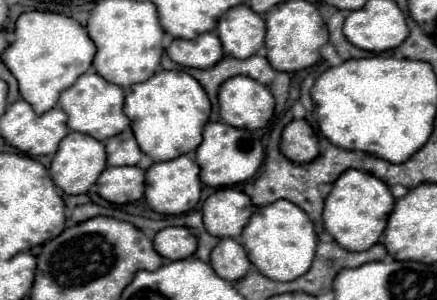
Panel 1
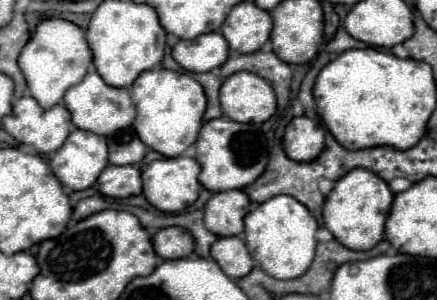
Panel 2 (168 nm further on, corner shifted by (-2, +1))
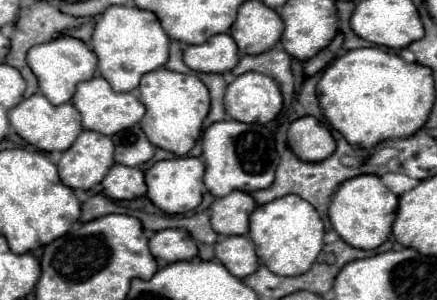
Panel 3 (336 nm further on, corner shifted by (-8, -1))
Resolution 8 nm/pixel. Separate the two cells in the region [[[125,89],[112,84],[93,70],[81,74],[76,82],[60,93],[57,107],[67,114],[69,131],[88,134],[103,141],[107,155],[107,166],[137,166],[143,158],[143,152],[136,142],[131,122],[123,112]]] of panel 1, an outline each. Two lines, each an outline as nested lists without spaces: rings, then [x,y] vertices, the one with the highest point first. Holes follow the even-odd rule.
[[[93,70],[81,74],[76,82],[60,93],[57,107],[67,114],[69,131],[88,134],[99,141],[117,136],[131,127],[128,116],[123,112],[125,89],[112,84]]]
[[[131,127],[117,136],[103,141],[107,155],[107,166],[137,166],[143,158],[143,152],[136,142]]]

